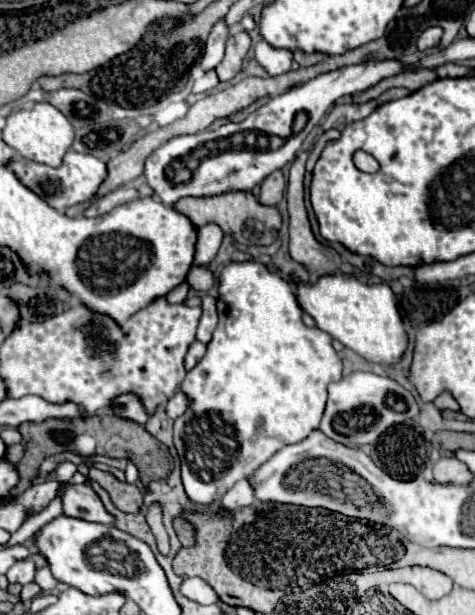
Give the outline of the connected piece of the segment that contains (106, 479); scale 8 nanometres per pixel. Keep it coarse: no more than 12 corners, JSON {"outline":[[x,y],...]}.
{"outline":[[89,469],[121,511],[137,513],[143,497],[135,485],[101,469]]}

